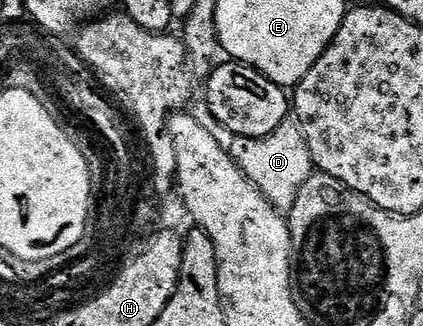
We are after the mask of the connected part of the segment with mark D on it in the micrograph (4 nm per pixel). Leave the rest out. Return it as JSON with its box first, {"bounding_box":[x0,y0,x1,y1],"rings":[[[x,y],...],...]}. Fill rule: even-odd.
{"bounding_box":[228,119,314,207],"rings":[[[287,119],[268,138],[246,138],[233,136],[228,143],[228,150],[234,161],[246,176],[277,207],[293,206],[299,189],[314,174],[314,162],[311,151],[302,139],[301,128],[297,122]]]}

